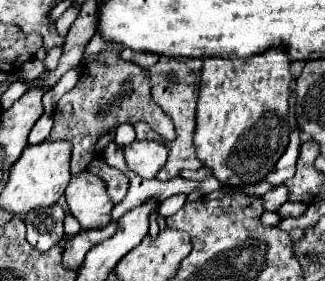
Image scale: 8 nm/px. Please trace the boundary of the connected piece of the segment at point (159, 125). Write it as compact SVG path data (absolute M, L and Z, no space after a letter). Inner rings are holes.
M104 51L96 55L82 71L74 89L66 91L54 109L54 127L48 141L68 141L72 145L70 173L76 175L88 167L88 163L104 153L108 143L114 141L116 127L122 123L148 123L164 141L174 141L176 133L172 121L150 97L148 73L134 63L122 61L118 55Z

